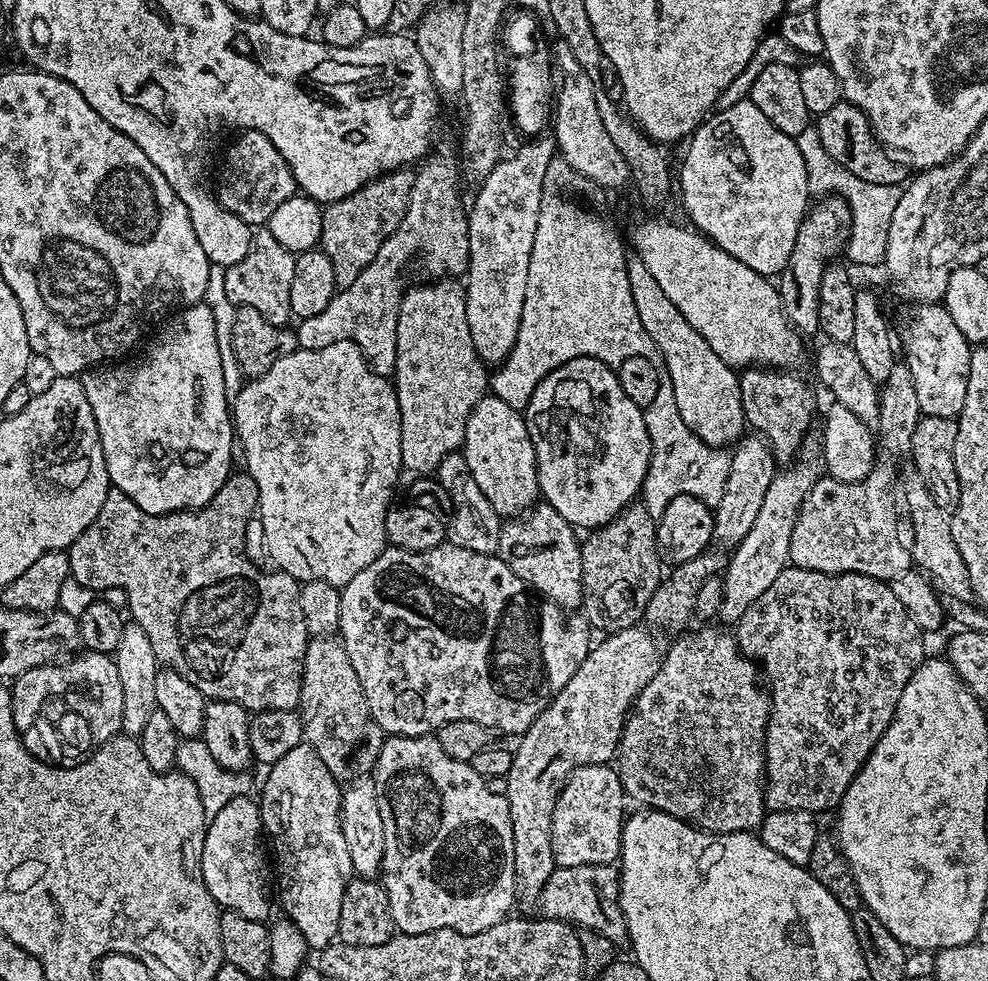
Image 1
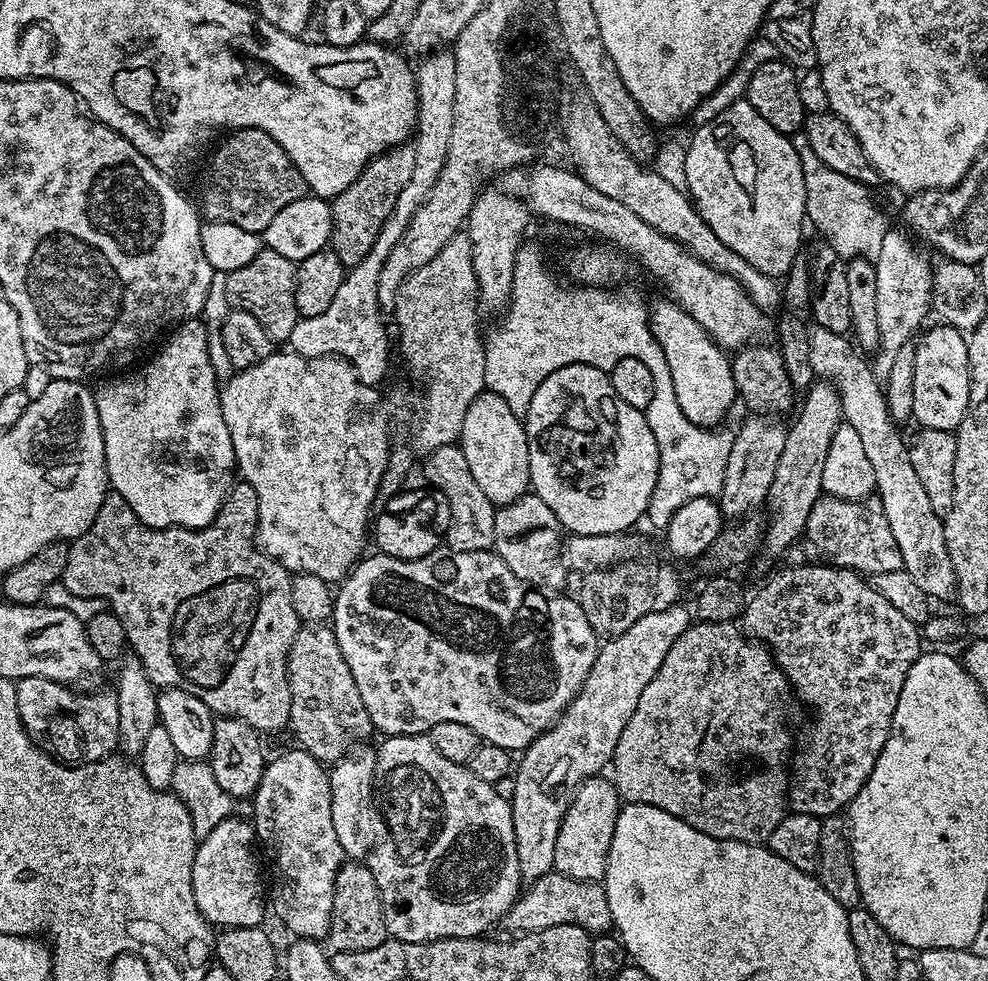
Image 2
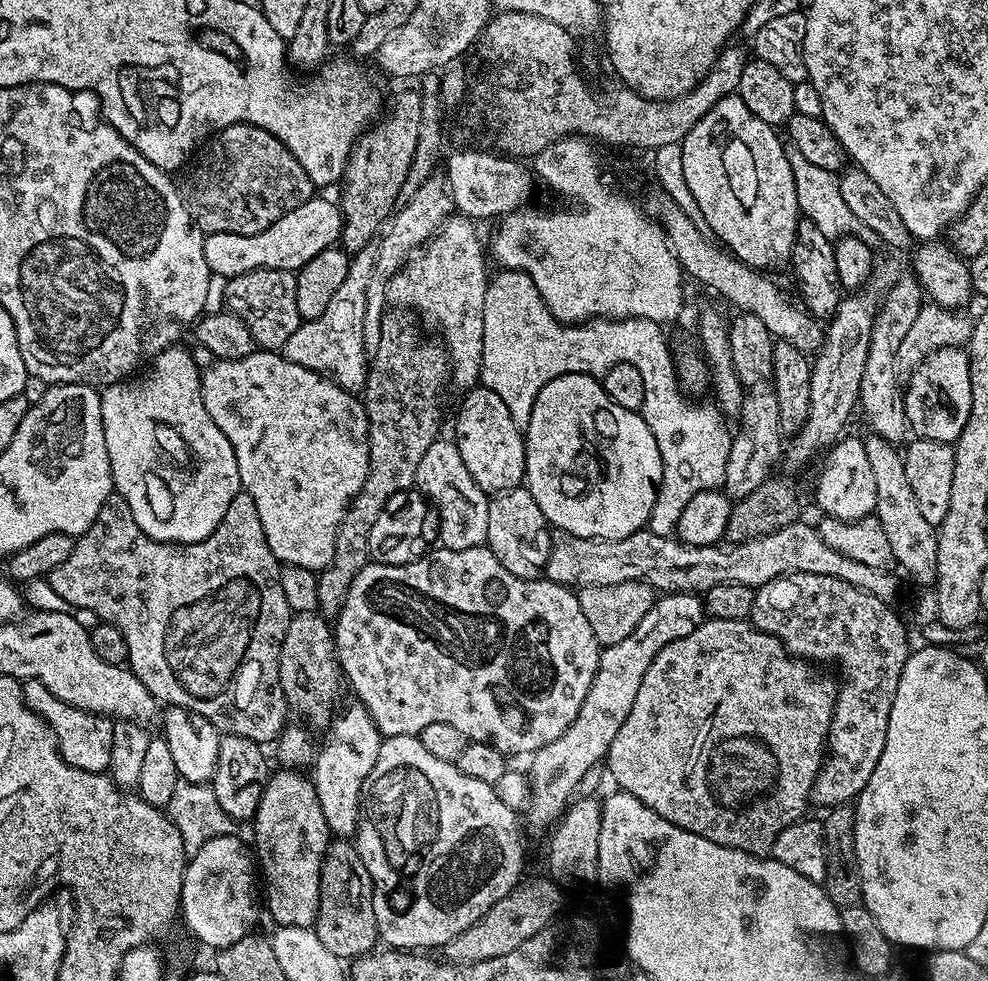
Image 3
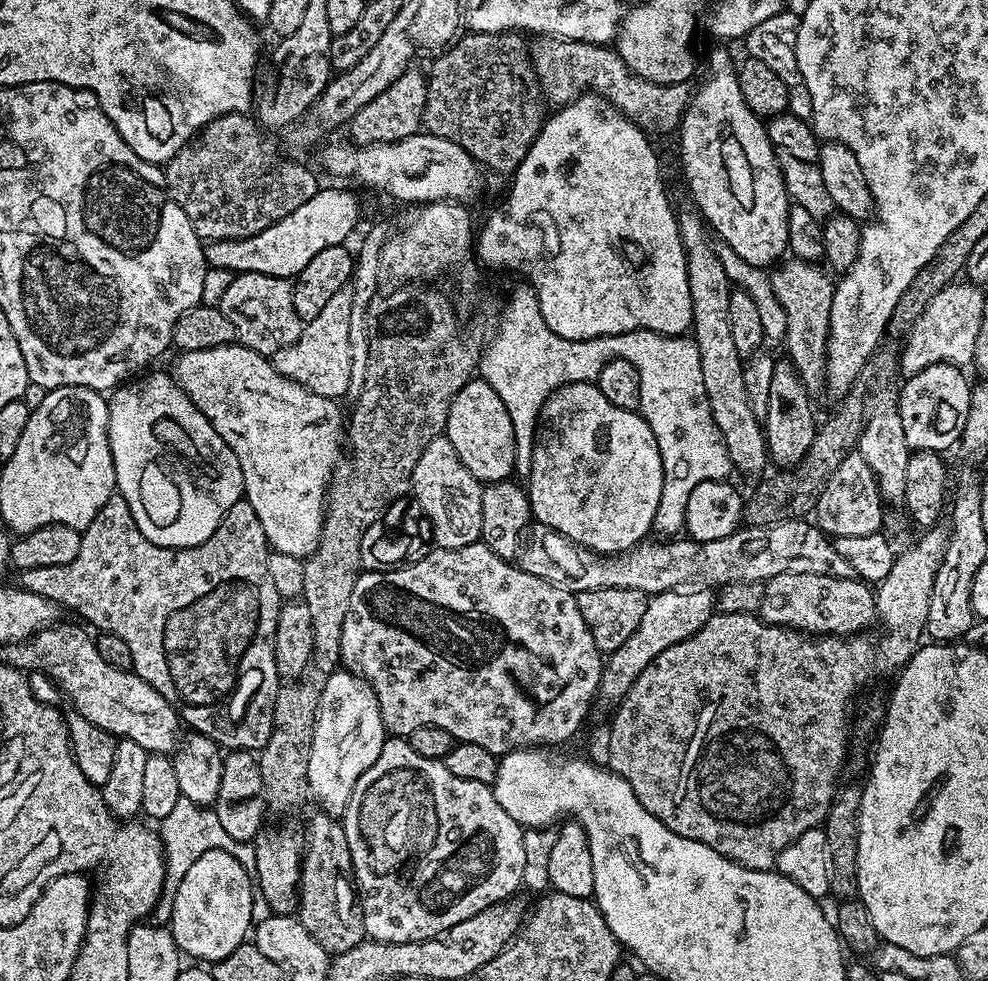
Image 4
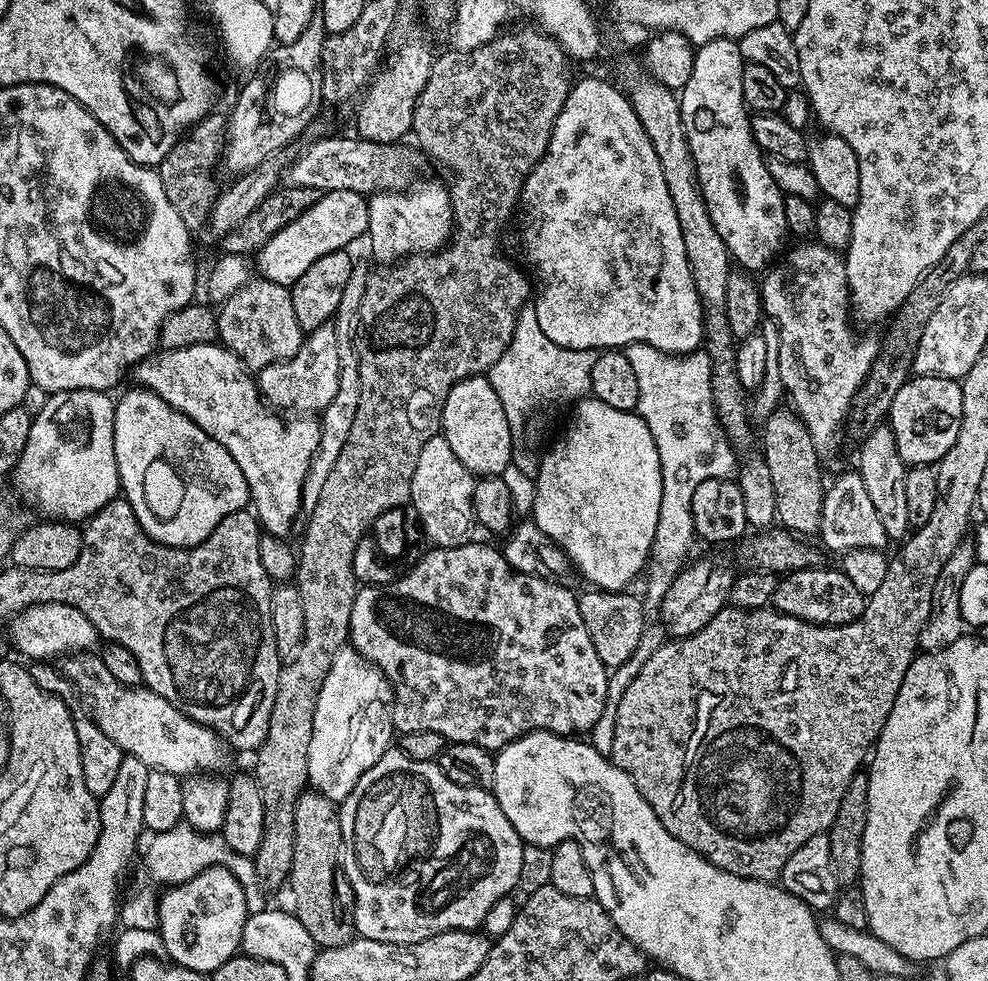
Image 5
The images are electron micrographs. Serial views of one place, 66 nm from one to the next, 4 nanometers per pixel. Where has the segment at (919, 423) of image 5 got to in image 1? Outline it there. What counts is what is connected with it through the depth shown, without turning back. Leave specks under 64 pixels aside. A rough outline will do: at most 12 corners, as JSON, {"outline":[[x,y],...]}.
{"outline":[[943,303],[899,333],[920,411],[959,417],[972,348]]}

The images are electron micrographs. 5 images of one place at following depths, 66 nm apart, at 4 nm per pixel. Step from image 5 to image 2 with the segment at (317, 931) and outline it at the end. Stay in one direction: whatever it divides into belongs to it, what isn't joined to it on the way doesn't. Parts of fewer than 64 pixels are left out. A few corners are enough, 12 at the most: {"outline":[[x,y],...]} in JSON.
{"outline":[[341,864],[327,947],[374,950],[387,939],[372,869]]}

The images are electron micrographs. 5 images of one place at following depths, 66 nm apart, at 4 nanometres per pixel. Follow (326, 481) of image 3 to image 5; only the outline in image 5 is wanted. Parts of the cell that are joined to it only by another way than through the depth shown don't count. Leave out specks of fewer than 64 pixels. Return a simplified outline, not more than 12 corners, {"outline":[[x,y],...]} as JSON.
{"outline":[[219,342],[153,354],[139,387],[230,453],[287,537],[321,421],[269,411]]}

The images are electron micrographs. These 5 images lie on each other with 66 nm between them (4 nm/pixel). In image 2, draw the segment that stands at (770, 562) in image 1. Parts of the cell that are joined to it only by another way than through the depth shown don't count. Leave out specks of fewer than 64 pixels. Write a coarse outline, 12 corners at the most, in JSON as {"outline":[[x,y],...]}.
{"outline":[[828,382],[803,393],[774,466],[763,547],[805,535],[830,438],[842,423]]}

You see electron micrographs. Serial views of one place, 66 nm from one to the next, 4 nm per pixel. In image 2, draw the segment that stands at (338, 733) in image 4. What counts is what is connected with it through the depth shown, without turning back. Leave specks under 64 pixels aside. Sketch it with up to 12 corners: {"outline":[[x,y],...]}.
{"outline":[[376,748],[331,765],[330,818],[360,862],[385,835],[374,799]]}

